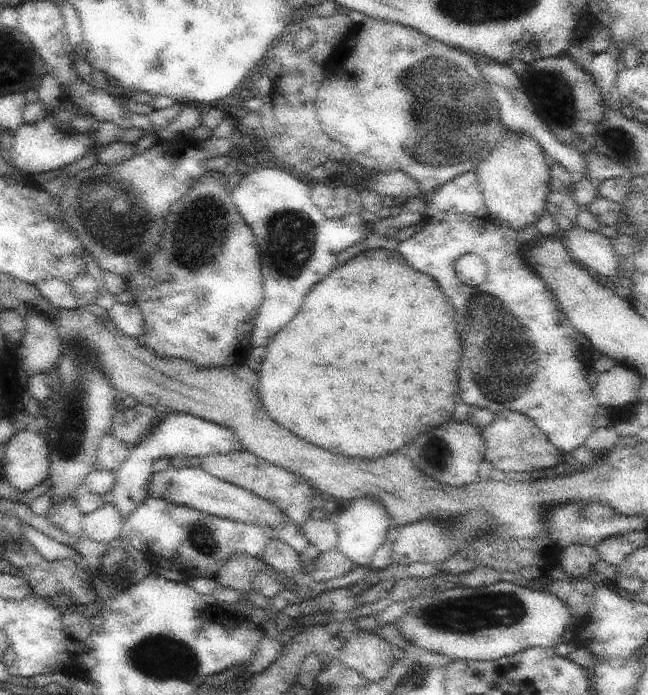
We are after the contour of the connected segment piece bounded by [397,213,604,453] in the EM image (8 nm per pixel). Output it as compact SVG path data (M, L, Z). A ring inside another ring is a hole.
M438 213L433 217L426 217L420 227L421 229L416 231L410 238L400 242L397 251L412 268L416 268L416 270L420 270L420 272L426 272L430 274L432 278L436 278L438 284L440 284L440 288L444 290L444 294L450 298L450 302L452 302L454 308L456 308L456 322L458 322L458 330L460 330L460 338L462 338L462 352L464 352L462 366L460 366L460 399L467 405L488 409L495 413L510 409L528 415L538 425L538 428L547 434L552 444L555 444L557 449L565 453L571 453L573 450L576 450L578 446L582 446L584 442L588 440L588 436L597 429L596 420L598 420L599 413L604 411L603 404L599 402L594 387L590 386L590 382L588 382L588 374L590 374L593 369L592 362L594 362L594 360L592 359L592 354L594 348L588 338L572 326L568 317L559 307L554 293L544 284L544 281L533 271L531 266L521 255L522 247L539 241L541 234L538 228L536 228L536 225L528 225L521 231L515 231L506 225L497 225L490 218L483 219L458 213ZM468 253L479 254L487 264L486 280L475 287L460 282L456 270L457 260Z

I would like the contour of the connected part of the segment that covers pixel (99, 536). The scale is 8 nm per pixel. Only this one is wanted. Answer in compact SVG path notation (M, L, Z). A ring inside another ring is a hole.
M113 502L104 503L104 506L84 517L84 535L99 543L111 543L120 538L124 521Z

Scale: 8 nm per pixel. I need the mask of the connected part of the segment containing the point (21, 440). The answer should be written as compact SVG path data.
M22 430L7 442L4 452L5 474L12 486L26 492L41 482L47 482L51 469L51 450L46 436L38 432Z

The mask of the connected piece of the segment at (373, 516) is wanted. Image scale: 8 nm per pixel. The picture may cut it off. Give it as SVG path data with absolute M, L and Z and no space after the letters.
M374 497L355 498L351 503L341 505L333 519L339 534L339 550L364 569L371 566L375 552L388 540L388 530L396 525L384 503Z

